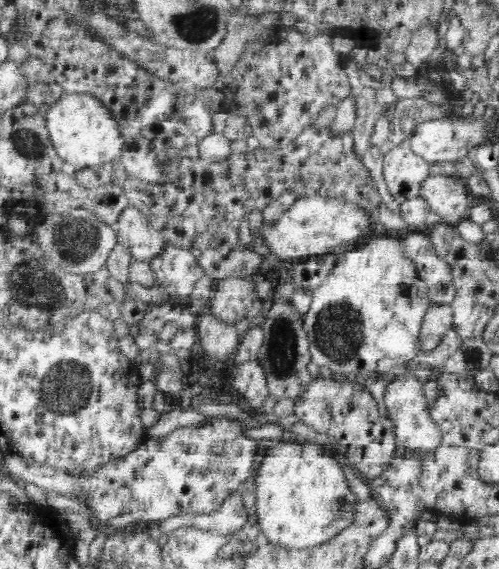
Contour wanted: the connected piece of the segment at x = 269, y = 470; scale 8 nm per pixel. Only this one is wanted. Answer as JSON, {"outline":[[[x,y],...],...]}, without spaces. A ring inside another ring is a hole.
{"outline":[[[278,442],[262,457],[258,472],[253,472],[254,494],[256,494],[257,522],[266,539],[285,549],[306,549],[318,547],[338,535],[354,521],[357,495],[356,480],[347,466],[336,456],[323,453],[321,442],[311,445],[306,442]]]}

